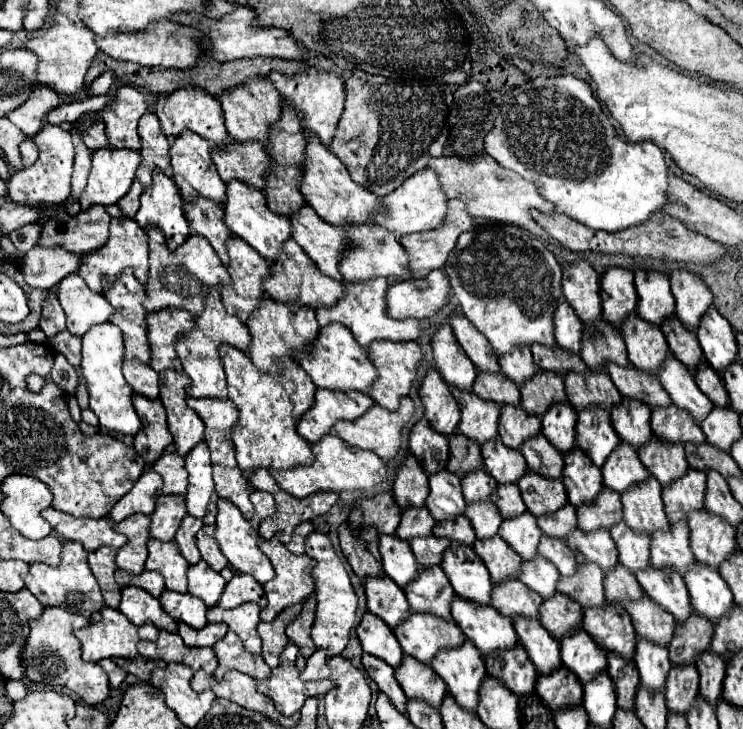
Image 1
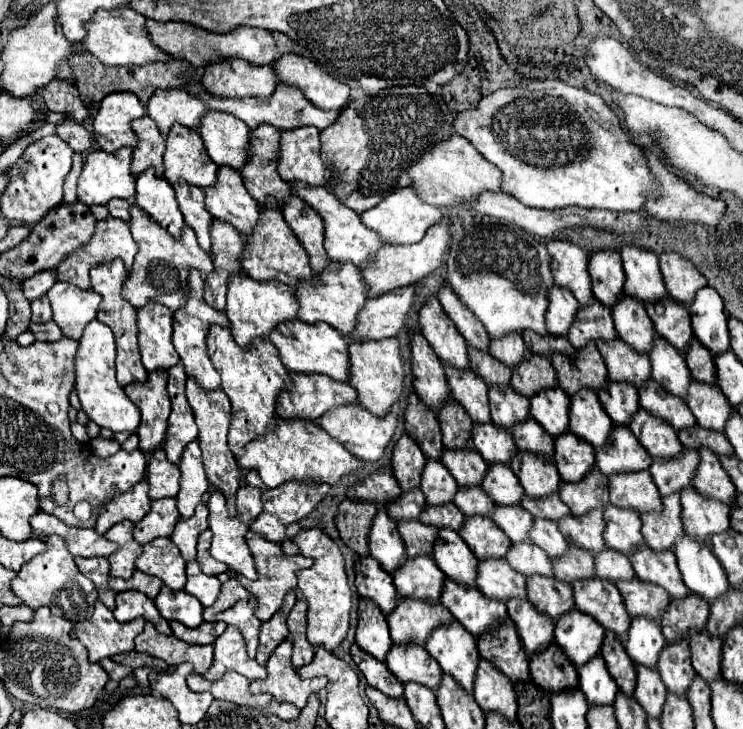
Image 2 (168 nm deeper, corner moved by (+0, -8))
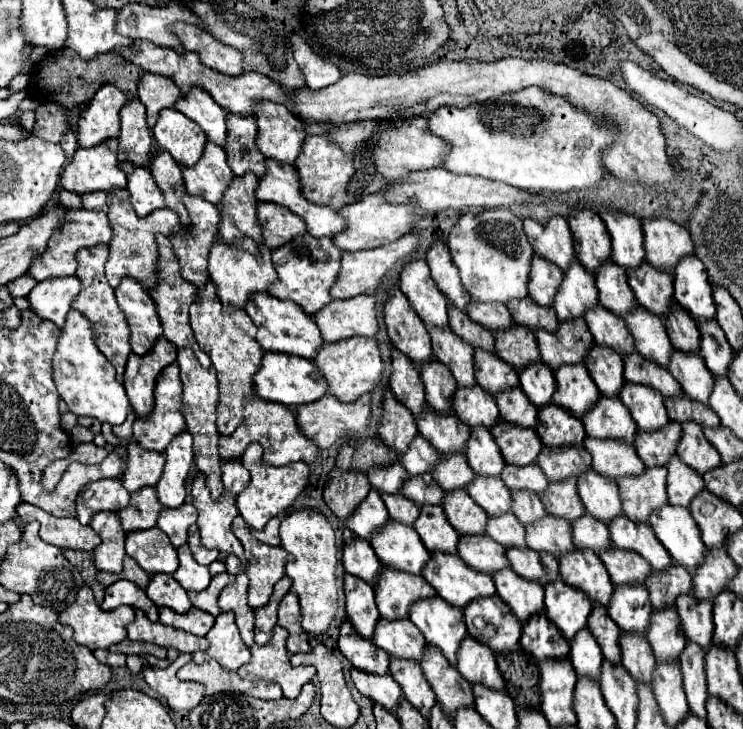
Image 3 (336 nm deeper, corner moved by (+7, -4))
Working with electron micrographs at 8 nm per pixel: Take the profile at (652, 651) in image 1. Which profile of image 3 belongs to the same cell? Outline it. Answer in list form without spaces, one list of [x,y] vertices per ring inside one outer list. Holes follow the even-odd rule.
[[[614,588],[612,604],[608,604],[608,614],[624,632],[646,632],[652,614],[648,590]]]

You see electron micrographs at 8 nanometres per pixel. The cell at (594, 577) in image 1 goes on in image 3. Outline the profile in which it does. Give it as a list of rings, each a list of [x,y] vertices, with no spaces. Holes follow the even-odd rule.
[[[544,516],[544,520],[536,520],[536,524],[528,524],[526,528],[526,544],[538,552],[552,552],[560,556],[564,552],[572,552],[572,526],[568,520],[560,520],[556,516]]]

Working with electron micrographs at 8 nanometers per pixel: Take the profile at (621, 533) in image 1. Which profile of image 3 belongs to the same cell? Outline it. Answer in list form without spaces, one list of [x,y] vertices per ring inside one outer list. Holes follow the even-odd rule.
[[[594,470],[588,472],[588,476],[580,476],[578,492],[586,510],[604,524],[622,514],[618,486],[614,480],[608,480],[608,476],[600,476]]]

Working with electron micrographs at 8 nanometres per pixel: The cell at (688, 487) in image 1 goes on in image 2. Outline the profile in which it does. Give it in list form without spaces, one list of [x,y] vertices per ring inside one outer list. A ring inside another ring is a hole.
[[[685,450],[675,460],[653,460],[649,472],[661,496],[665,498],[693,486],[697,466],[699,466],[699,454],[695,450]]]

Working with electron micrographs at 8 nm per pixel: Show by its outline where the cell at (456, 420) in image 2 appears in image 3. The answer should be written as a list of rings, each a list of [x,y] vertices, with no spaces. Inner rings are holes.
[[[436,358],[420,368],[422,382],[426,386],[426,402],[436,412],[450,412],[452,410],[452,396],[456,392],[456,380],[452,380],[452,372],[444,368]]]

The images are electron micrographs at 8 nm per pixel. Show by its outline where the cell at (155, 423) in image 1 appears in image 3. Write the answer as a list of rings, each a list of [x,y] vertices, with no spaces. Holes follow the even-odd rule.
[[[158,338],[148,354],[132,354],[126,364],[124,388],[136,416],[148,416],[154,406],[154,384],[162,368],[176,360],[176,346],[164,338]]]

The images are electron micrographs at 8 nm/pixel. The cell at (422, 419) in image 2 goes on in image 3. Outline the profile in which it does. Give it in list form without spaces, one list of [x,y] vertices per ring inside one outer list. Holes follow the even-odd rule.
[[[392,346],[392,376],[390,376],[390,388],[396,394],[396,398],[412,410],[412,414],[420,414],[424,410],[424,384],[416,370],[416,364],[408,360],[398,348]]]

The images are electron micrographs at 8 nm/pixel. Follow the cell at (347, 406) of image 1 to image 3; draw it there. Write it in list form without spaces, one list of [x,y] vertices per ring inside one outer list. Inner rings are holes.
[[[264,352],[260,372],[254,376],[254,388],[256,396],[286,406],[308,404],[320,400],[328,392],[324,376],[316,370],[316,366],[310,360],[300,360],[300,356],[276,356],[276,352]]]

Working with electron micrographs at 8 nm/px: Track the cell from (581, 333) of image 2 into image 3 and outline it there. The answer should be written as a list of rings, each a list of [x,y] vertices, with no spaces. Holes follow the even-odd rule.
[[[572,260],[572,268],[564,270],[564,284],[554,300],[554,310],[560,322],[580,318],[588,308],[598,304],[598,292],[594,286],[594,276],[584,272],[584,266],[578,260]]]

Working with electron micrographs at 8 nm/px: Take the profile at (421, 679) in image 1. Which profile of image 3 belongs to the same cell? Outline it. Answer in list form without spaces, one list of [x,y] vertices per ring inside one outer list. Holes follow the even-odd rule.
[[[378,620],[372,642],[396,658],[420,660],[426,640],[410,620]]]

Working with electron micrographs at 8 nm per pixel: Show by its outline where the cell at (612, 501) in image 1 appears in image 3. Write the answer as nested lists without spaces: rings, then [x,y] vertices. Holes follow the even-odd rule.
[[[544,448],[544,452],[540,452],[538,466],[552,482],[586,472],[592,466],[592,458],[586,448],[560,448],[560,452],[552,452],[552,448]]]

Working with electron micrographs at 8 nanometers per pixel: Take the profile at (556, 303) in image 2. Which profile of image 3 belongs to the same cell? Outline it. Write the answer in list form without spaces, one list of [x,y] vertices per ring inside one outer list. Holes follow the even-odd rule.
[[[532,254],[532,268],[528,280],[528,294],[540,306],[552,306],[558,286],[562,282],[562,270],[550,260]]]

